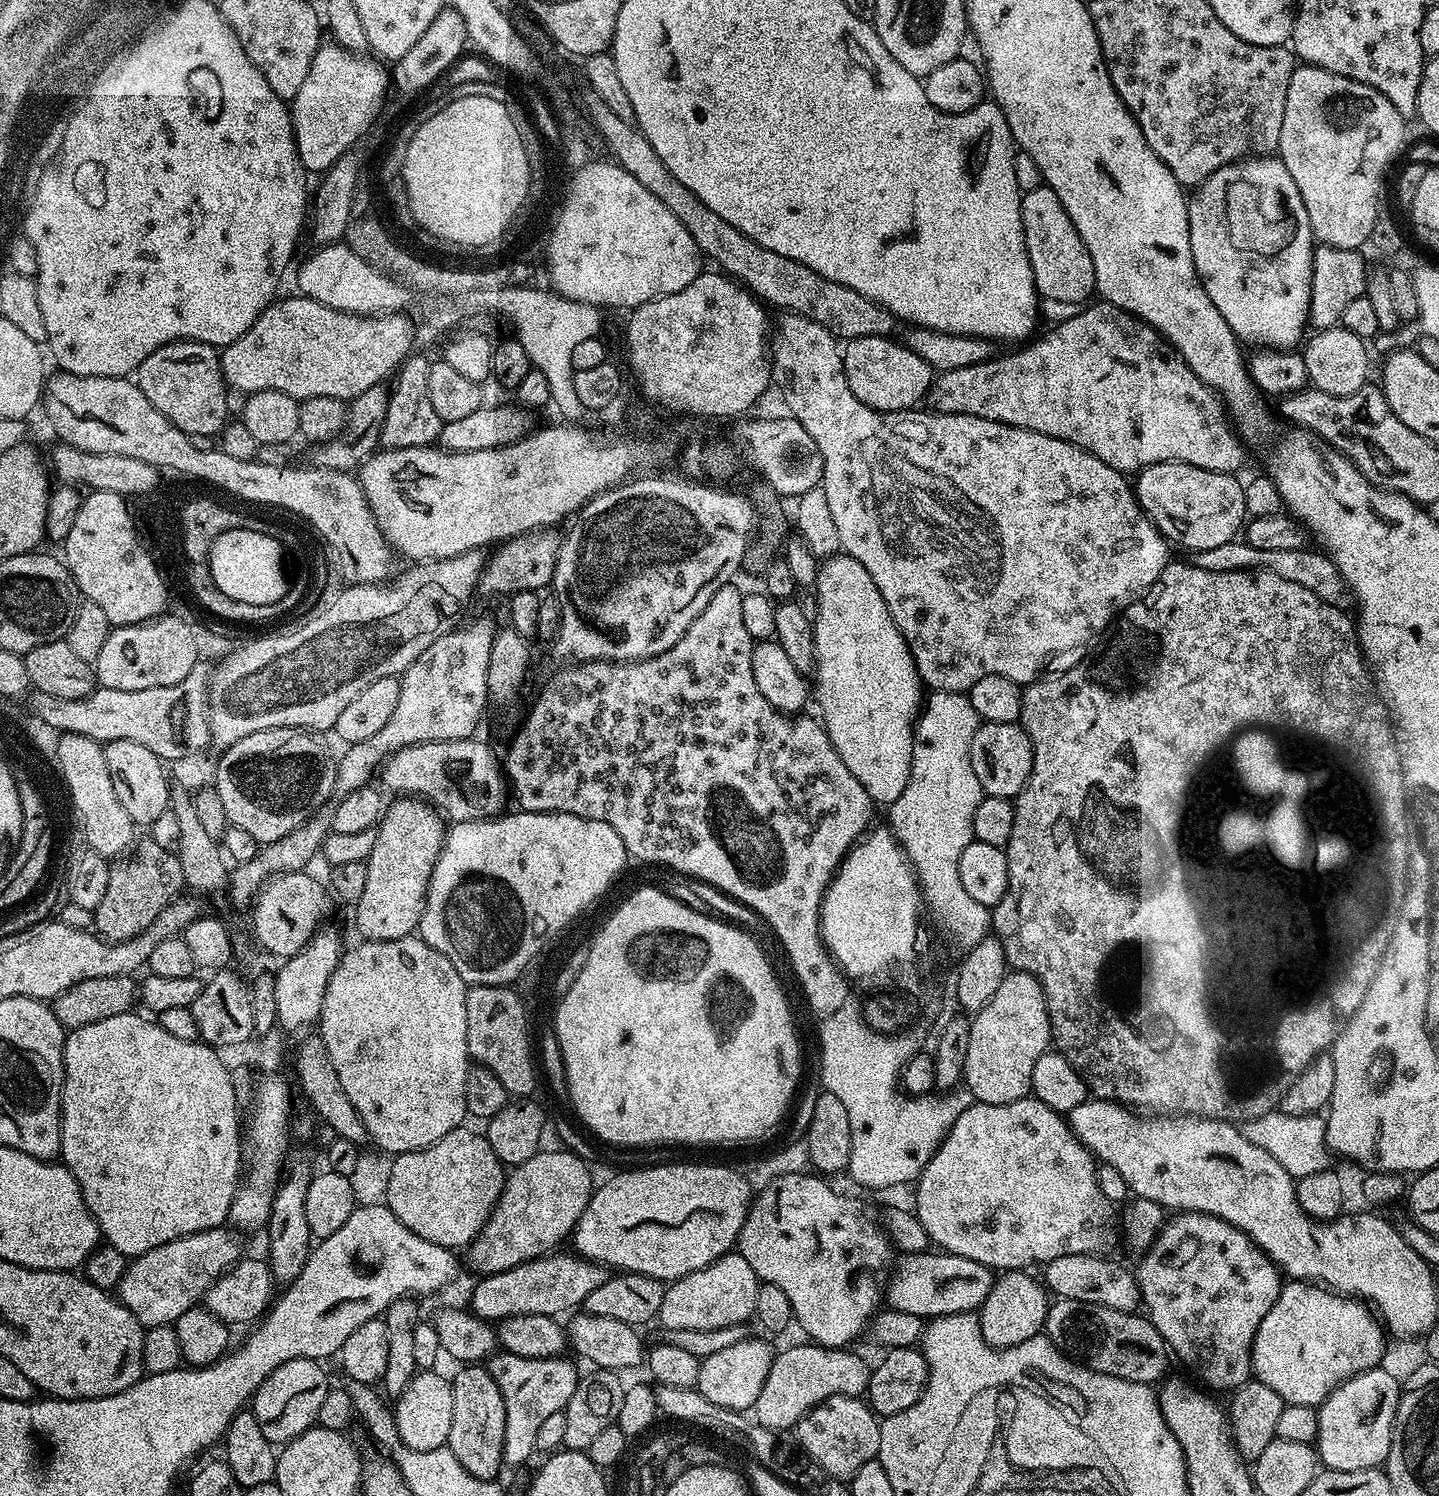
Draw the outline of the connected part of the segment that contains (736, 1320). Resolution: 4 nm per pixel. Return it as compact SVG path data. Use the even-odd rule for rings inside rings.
M738 1254L717 1256L714 1263L686 1274L681 1280L671 1281L665 1287L658 1324L661 1324L664 1330L671 1332L674 1330L718 1330L735 1324L747 1325L748 1319L751 1321L756 1314L756 1299L760 1285L761 1281L756 1279L754 1270L750 1270L750 1262L746 1262L746 1258Z

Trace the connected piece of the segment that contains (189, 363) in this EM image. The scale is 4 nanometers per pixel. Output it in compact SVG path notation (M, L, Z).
M175 340L173 344L154 350L139 366L138 383L153 406L189 436L206 434L219 437L230 420L230 389L220 365L220 352L210 344Z

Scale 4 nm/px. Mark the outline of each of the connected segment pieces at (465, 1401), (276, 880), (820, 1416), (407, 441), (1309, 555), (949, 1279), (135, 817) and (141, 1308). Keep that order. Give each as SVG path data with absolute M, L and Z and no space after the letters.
M464 1366L457 1376L451 1377L454 1394L454 1422L450 1422L450 1438L447 1448L470 1474L491 1480L504 1464L504 1439L506 1438L506 1406L494 1378L484 1366Z
M311 871L277 874L260 889L260 895L251 905L254 940L279 958L293 956L311 942L325 923L330 892L311 876Z
M831 1396L823 1400L794 1425L795 1432L801 1446L805 1448L801 1449L833 1478L851 1478L863 1464L880 1455L880 1420L863 1399L854 1396Z
M412 354L405 359L395 373L396 389L393 387L388 401L388 413L380 431L381 449L402 450L403 448L427 448L440 439L442 421L430 402L430 366L429 357Z
M1233 538L1226 544L1207 549L1206 567L1215 572L1232 572L1235 570L1255 570L1265 567L1270 572L1277 572L1279 576L1285 576L1296 580L1302 586L1306 586L1311 592L1316 592L1323 600L1337 606L1347 605L1350 600L1350 589L1342 578L1338 566L1332 561L1331 556L1323 551L1312 548L1300 548L1301 546L1289 546L1287 548L1256 548L1253 544L1241 542Z
M912 1250L904 1254L900 1260L900 1269L893 1274L889 1284L887 1281L887 1303L921 1318L966 1312L973 1306L983 1304L988 1293L980 1288L980 1280L976 1279L974 1284L968 1284L968 1288L964 1288L964 1280L956 1280L956 1272L948 1272L948 1264L956 1264L956 1260L948 1260L950 1255L950 1252L943 1250Z
M126 738L107 741L103 745L103 750L106 768L110 770L110 780L114 782L114 792L118 794L118 802L122 802L126 814L130 814L133 825L151 826L163 812L169 811L170 808L173 785L168 784L168 772L164 769L167 768L165 761L161 760L158 754L154 754L154 750L144 746L142 742L132 742Z
M221 1226L205 1232L195 1232L189 1236L166 1242L146 1254L135 1257L125 1267L124 1277L120 1279L118 1285L120 1303L125 1304L140 1319L145 1329L159 1324L175 1325L176 1320L182 1318L182 1314L186 1314L186 1310L197 1307L205 1299L209 1286L215 1282L214 1272L222 1266L224 1256L234 1258L234 1254L242 1254L242 1244L236 1241L226 1229L227 1227Z

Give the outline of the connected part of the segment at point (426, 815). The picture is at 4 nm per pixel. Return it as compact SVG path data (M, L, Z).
M412 794L396 799L400 800L387 805L378 825L377 841L366 859L366 890L354 902L356 928L369 940L397 940L419 929L428 883L446 835L445 817L427 799Z

